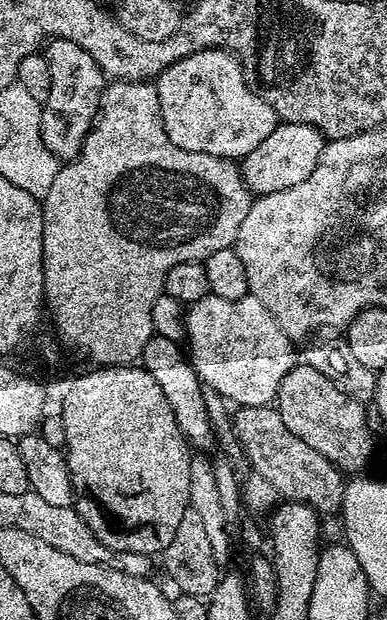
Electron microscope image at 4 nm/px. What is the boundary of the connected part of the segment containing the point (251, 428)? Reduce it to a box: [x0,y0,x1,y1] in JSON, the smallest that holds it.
[232,407,346,514]

